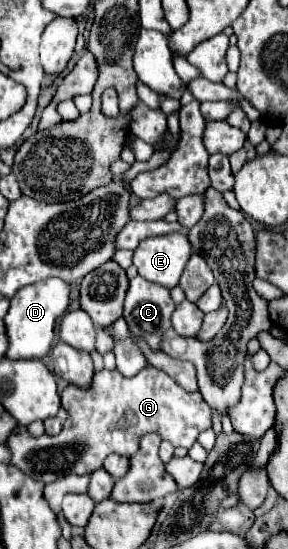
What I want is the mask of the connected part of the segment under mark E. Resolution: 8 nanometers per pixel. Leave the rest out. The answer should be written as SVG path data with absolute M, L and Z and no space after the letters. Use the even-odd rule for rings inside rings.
M167 234L143 240L133 256L139 274L149 282L173 288L179 284L183 268L187 266L193 250L183 234Z

